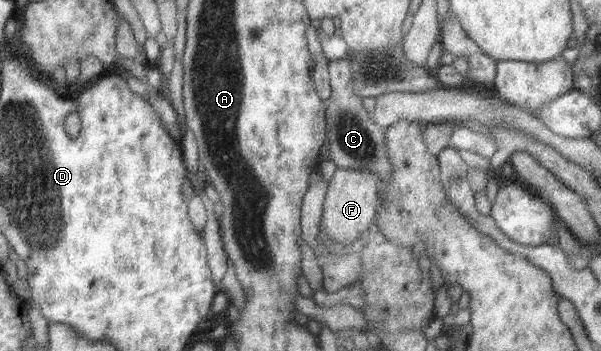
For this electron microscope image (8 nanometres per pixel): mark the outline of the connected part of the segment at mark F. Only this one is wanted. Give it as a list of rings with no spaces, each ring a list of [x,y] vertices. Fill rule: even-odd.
[[[339,168],[332,180],[327,200],[325,230],[333,240],[345,246],[355,244],[357,240],[366,236],[368,228],[376,222],[379,208],[380,177],[375,172],[365,172],[357,168]]]

